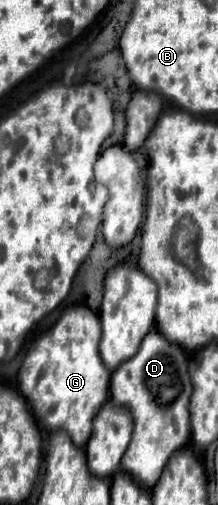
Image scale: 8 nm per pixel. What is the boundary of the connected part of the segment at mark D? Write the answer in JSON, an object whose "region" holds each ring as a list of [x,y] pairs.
{"region":[[[152,329],[140,351],[122,363],[110,381],[112,403],[120,409],[128,409],[132,417],[132,439],[122,457],[122,471],[128,473],[140,487],[152,489],[168,459],[190,443],[190,413],[188,399],[192,395],[192,383],[188,375],[188,359],[180,347],[172,347],[156,329]]]}

